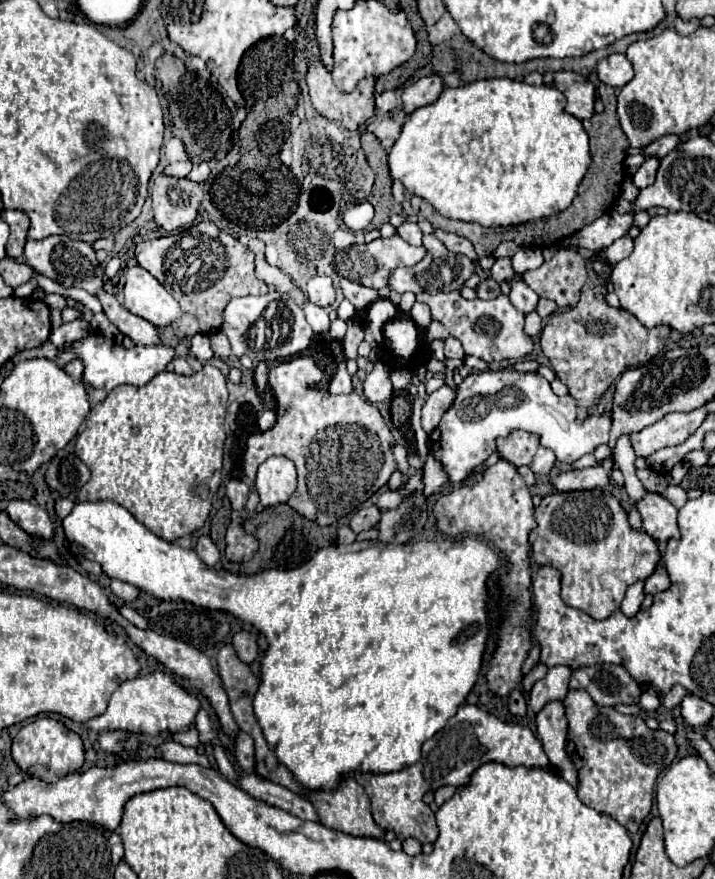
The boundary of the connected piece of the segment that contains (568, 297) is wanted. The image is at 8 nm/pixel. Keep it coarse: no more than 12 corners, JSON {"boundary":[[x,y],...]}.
{"boundary":[[559,250],[521,278],[539,298],[573,308],[587,278],[577,250]]}

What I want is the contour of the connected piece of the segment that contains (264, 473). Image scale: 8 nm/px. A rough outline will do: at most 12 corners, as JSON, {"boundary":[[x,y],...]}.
{"boundary":[[267,458],[255,488],[263,506],[287,502],[297,488],[295,464]]}

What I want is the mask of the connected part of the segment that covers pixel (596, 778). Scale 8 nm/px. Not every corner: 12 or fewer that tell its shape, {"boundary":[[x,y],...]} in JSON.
{"boundary":[[563,700],[579,798],[635,834],[675,736]]}

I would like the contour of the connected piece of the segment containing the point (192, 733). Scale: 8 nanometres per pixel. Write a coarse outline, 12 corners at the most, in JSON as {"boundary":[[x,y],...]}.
{"boundary":[[195,726],[185,732],[171,734],[183,746],[199,746],[199,734]]}

